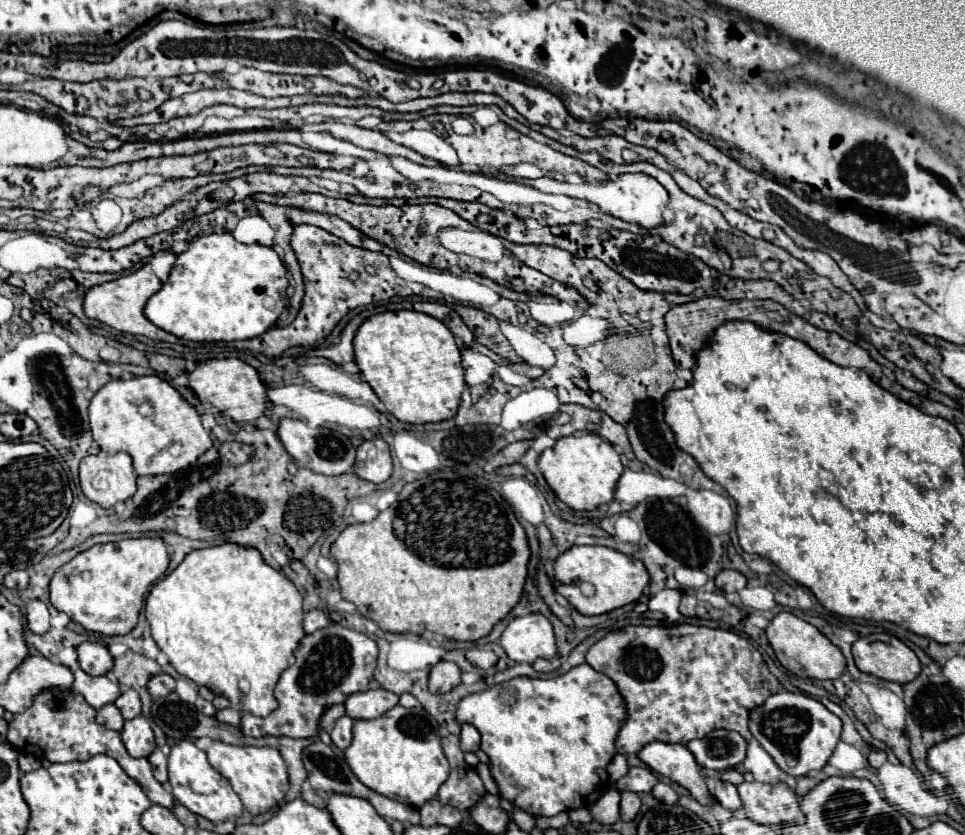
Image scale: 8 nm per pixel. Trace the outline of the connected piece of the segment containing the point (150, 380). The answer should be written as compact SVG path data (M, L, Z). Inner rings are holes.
M157 375L111 381L101 387L89 405L91 432L101 451L125 451L133 459L137 475L167 475L197 461L211 447L211 437L201 425L197 409L177 389Z

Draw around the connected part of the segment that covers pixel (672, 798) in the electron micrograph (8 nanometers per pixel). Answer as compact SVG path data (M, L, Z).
M657 783L657 785L651 789L651 795L653 795L655 799L667 803L667 805L675 805L675 803L677 803L677 793L675 793L669 785L665 785L665 783Z

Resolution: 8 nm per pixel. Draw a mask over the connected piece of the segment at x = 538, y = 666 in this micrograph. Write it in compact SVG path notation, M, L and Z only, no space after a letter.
M554 657L552 659L537 659L535 663L533 663L533 669L537 672L552 672L558 669L561 665L561 661L558 657Z

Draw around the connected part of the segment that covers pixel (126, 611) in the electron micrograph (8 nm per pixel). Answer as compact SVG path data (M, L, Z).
M141 537L93 545L73 557L51 579L51 603L57 611L79 623L85 631L101 635L127 635L145 603L145 593L167 571L169 555L161 539Z

